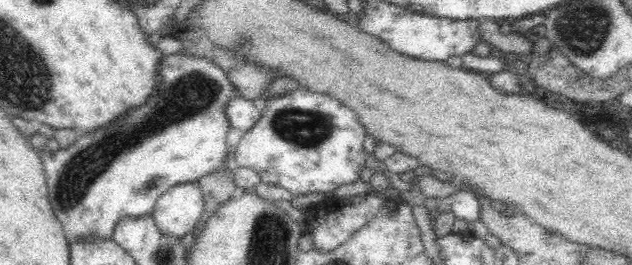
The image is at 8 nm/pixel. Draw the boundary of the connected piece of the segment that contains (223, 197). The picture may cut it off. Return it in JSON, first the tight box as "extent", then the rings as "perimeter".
{"extent":[194,171,236,239],"perimeter":[[[218,171],[218,173],[212,173],[208,177],[202,177],[198,181],[198,185],[200,185],[200,191],[202,191],[202,197],[204,197],[204,213],[202,213],[202,219],[198,221],[198,225],[194,229],[196,239],[202,235],[208,219],[218,209],[222,209],[222,205],[232,201],[234,191],[236,191],[236,183],[230,183],[230,177],[228,177],[226,171]]]}

